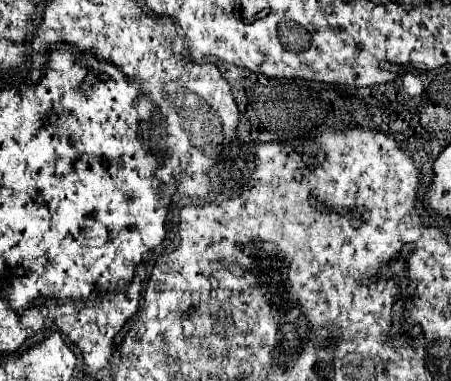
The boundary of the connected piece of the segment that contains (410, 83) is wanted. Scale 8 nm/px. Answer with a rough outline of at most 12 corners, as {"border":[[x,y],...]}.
{"border":[[412,73],[402,77],[402,87],[410,97],[420,97],[422,81]]}

